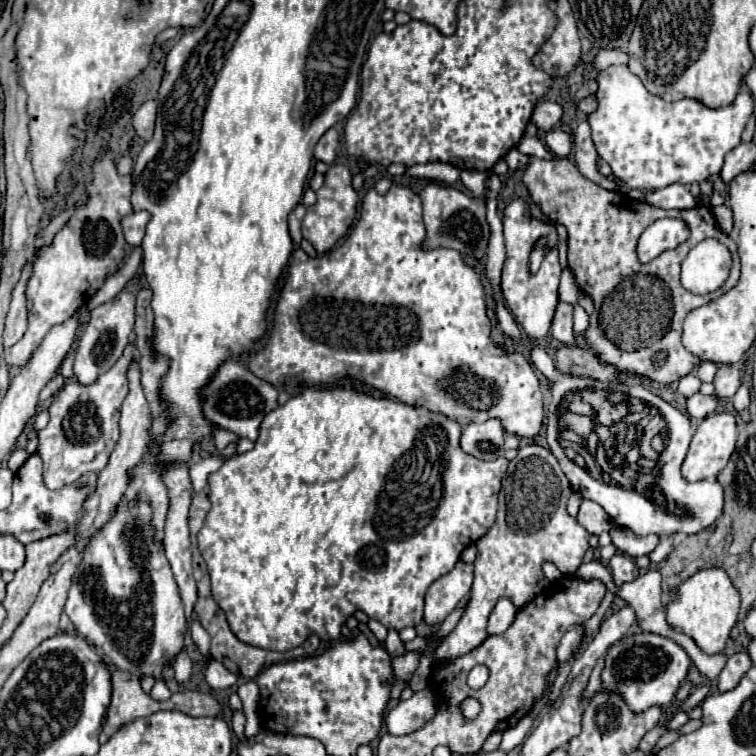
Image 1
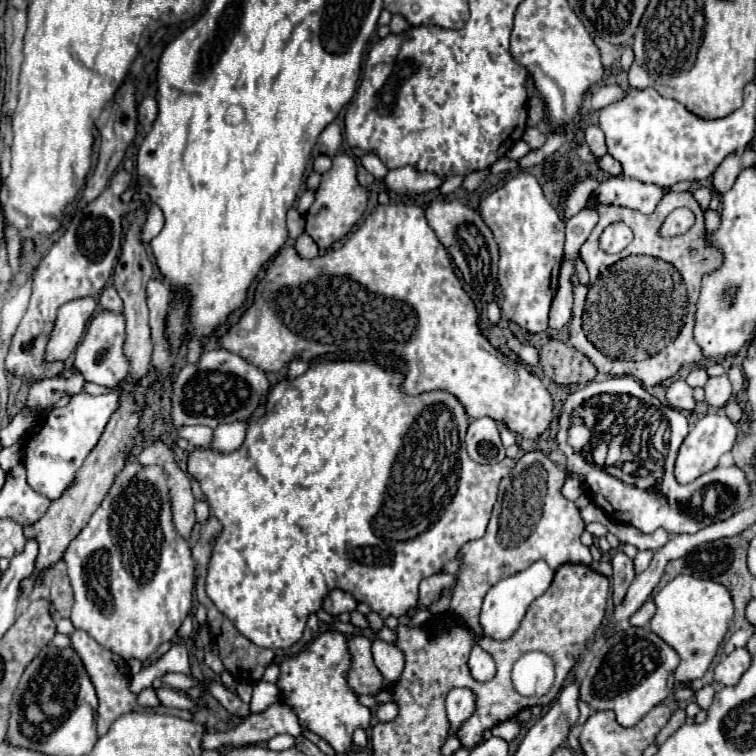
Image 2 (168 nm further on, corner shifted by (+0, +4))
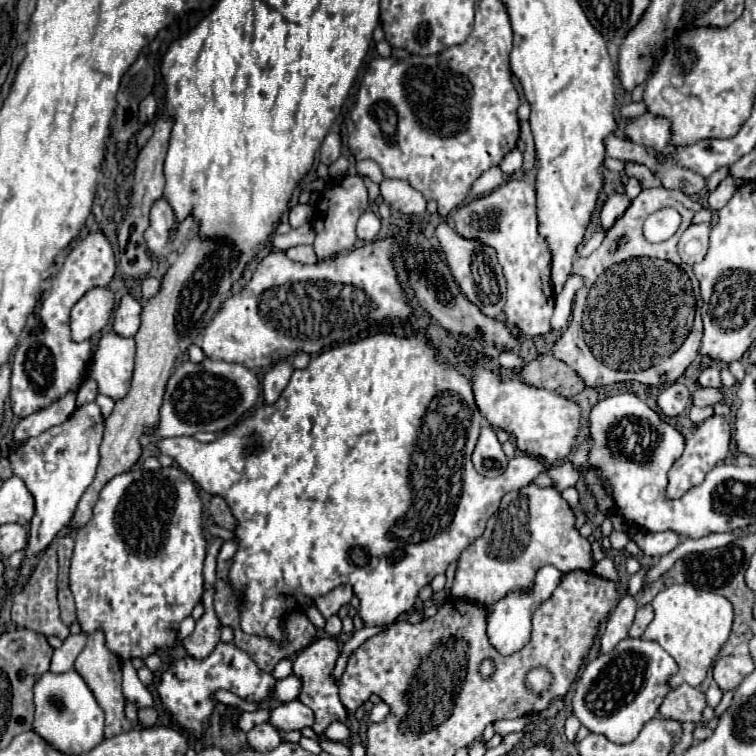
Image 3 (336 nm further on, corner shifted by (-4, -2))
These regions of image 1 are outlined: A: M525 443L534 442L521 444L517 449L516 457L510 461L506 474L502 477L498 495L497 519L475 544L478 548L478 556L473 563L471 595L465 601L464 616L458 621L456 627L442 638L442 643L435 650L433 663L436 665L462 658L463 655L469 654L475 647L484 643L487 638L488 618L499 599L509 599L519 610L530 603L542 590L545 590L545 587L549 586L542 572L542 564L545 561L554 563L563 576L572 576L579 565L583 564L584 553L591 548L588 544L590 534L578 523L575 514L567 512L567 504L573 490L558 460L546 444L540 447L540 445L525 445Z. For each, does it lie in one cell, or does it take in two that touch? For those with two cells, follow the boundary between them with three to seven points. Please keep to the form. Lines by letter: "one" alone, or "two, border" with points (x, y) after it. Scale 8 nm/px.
A: one

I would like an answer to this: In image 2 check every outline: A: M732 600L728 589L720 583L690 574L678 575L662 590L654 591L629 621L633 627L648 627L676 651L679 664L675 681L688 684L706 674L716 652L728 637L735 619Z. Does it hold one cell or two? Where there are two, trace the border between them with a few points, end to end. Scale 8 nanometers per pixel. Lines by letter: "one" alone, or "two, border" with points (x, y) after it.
A: two, border (652, 597), (654, 611), (649, 619), (648, 626)

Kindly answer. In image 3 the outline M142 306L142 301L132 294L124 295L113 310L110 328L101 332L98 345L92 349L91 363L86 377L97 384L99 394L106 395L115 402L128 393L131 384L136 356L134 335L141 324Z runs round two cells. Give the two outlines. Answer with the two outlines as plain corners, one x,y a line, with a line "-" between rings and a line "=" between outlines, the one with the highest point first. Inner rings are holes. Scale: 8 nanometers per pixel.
127,294
120,299
113,310
110,329
123,337
134,337
141,324
142,301
132,294
=
110,328
101,334
98,345
92,349
86,377
97,384
99,394
116,402
129,391
135,366
135,339
119,336

